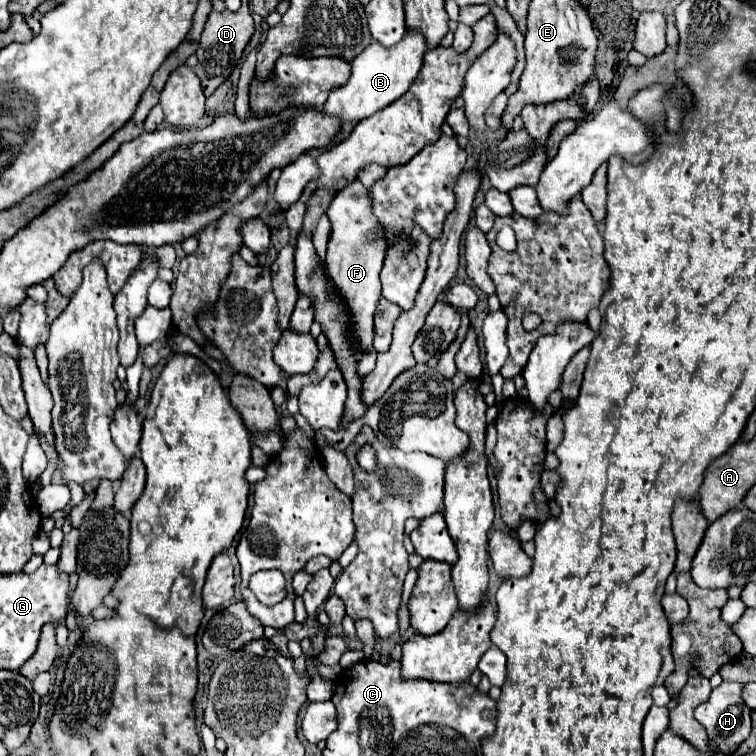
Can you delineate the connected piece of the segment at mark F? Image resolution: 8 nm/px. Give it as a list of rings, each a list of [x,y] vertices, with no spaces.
[[[351,182],[347,188],[335,194],[331,200],[331,208],[327,210],[331,220],[331,238],[327,244],[325,272],[331,276],[335,288],[343,292],[343,300],[347,300],[347,308],[351,308],[351,340],[361,340],[363,352],[373,350],[373,314],[377,308],[377,300],[381,296],[379,272],[385,260],[385,242],[383,238],[369,240],[367,234],[377,230],[377,218],[371,212],[371,198],[367,196],[367,188],[361,182]]]

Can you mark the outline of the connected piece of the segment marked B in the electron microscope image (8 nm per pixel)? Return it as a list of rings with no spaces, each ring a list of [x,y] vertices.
[[[407,32],[403,40],[399,40],[399,44],[391,48],[383,48],[383,44],[379,42],[371,42],[369,48],[365,48],[351,62],[353,72],[351,72],[349,82],[341,88],[335,88],[329,94],[329,100],[325,102],[323,112],[337,116],[341,122],[345,120],[361,122],[363,118],[369,118],[377,110],[389,106],[393,100],[399,100],[409,90],[409,86],[413,84],[413,80],[417,78],[421,70],[423,54],[425,54],[423,36],[419,36],[417,32]]]

